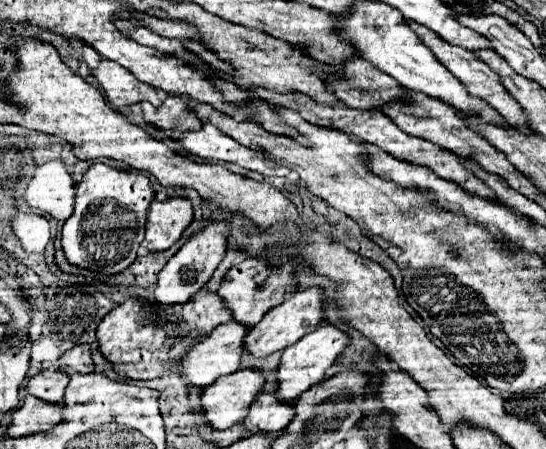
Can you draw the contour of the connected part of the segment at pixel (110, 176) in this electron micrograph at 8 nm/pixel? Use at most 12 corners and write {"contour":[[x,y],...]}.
{"contour":[[94,163],[62,227],[70,263],[124,271],[144,241],[146,175]]}

